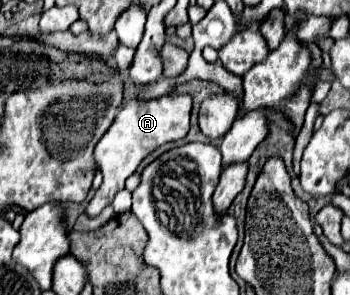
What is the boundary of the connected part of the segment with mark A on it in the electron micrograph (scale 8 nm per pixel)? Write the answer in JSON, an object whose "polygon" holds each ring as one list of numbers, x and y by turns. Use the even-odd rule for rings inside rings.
{"polygon":[[169,94,151,102,131,100,125,104,111,128,95,146,95,160,103,174,103,184,97,190,95,198,87,206,89,216,101,214,101,210,113,202,115,194,125,188,125,180,135,174,141,160,167,142,175,142,187,136,189,132,189,114,191,114,191,96,189,94]]}

